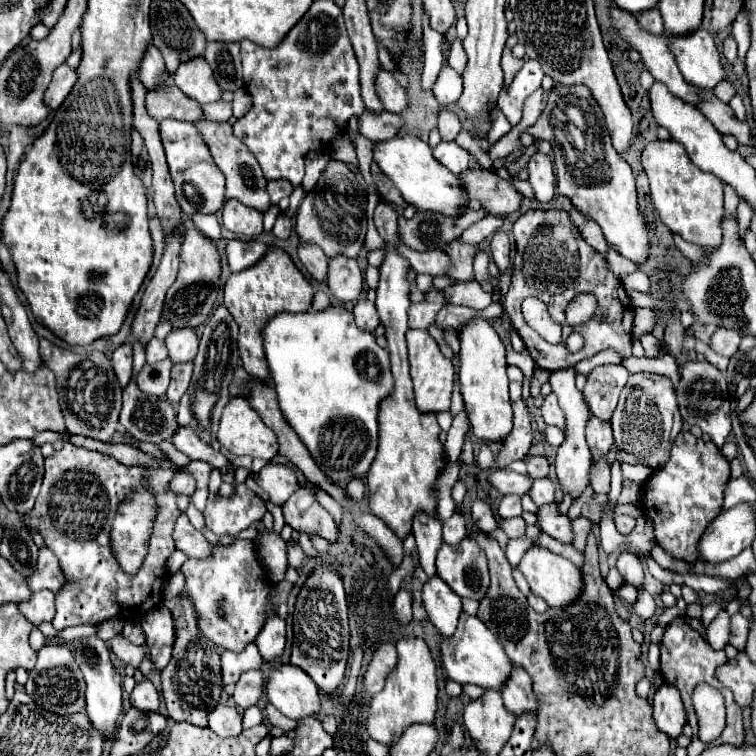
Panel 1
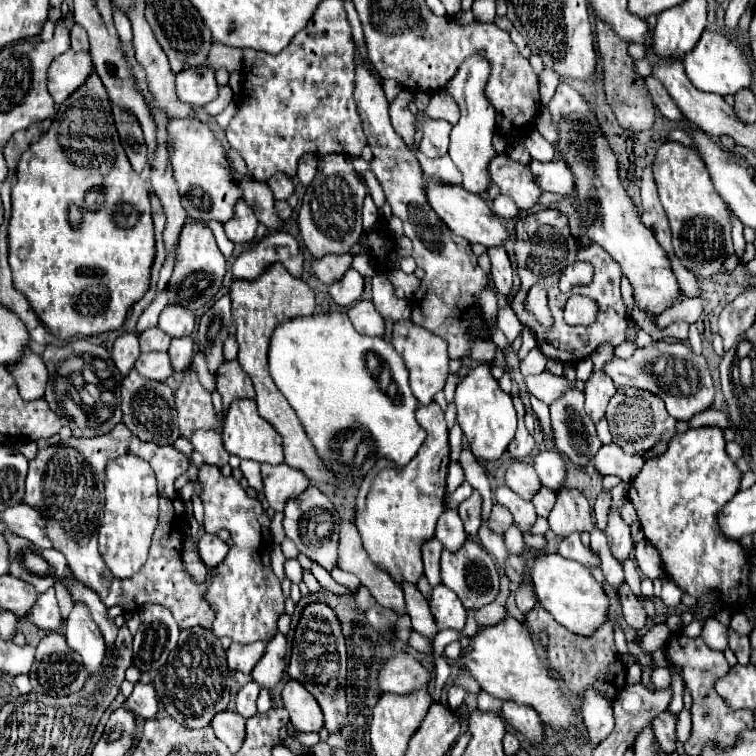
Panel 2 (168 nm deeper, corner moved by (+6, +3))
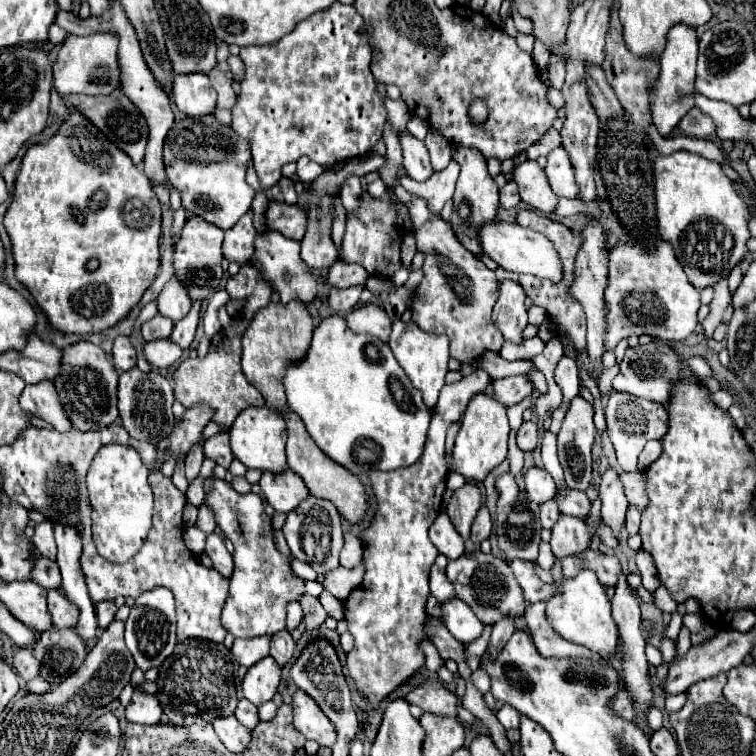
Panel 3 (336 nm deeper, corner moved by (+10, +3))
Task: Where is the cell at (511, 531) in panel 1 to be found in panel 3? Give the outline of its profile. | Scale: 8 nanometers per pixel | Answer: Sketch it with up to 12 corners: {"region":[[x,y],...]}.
{"region":[[480,506],[470,540],[480,544],[492,534],[492,516]]}

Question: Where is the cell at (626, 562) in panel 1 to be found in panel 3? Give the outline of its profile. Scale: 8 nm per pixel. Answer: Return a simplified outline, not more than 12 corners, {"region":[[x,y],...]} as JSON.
{"region":[[618,472],[600,480],[602,518],[614,536],[622,532],[628,502]]}

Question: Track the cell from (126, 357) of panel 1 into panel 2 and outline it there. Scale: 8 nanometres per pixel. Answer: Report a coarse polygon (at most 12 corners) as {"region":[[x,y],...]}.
{"region":[[136,336],[114,342],[112,360],[122,376],[132,370],[140,350]]}

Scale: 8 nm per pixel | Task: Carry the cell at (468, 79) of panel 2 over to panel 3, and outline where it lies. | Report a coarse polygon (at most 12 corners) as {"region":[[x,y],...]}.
{"region":[[452,150],[460,164],[448,220],[480,258],[480,228],[498,220],[498,186],[478,150]]}

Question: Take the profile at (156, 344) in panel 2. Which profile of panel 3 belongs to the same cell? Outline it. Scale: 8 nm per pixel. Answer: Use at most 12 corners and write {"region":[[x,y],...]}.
{"region":[[156,314],[142,324],[146,342],[168,338],[174,322]]}

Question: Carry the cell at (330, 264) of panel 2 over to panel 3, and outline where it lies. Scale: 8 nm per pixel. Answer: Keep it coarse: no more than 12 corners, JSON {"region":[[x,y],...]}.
{"region":[[336,262],[328,272],[334,288],[364,286],[370,274],[360,264]]}

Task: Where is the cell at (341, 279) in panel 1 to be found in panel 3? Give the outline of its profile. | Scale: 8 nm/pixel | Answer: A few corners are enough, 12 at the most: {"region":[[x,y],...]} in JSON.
{"region":[[364,288],[330,290],[334,312],[350,312]]}

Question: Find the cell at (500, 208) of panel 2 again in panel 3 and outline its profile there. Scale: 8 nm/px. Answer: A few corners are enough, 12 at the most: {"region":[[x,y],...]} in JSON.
{"region":[[514,180],[500,188],[500,206],[514,210],[520,194]]}

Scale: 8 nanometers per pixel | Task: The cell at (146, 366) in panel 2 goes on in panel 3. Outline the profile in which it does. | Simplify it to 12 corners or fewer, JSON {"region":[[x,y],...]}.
{"region":[[170,338],[152,340],[144,356],[152,368],[168,368],[182,358]]}

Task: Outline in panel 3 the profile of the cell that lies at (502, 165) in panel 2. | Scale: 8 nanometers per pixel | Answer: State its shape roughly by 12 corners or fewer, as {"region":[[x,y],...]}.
{"region":[[528,160],[514,168],[520,196],[544,214],[556,210],[546,172]]}

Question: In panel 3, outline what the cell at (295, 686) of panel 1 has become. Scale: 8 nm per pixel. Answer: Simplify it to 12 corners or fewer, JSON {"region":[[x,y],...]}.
{"region":[[306,692],[294,694],[294,726],[320,746],[336,728]]}

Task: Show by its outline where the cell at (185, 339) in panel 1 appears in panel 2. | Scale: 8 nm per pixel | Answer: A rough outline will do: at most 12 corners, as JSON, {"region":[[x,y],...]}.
{"region":[[166,306],[158,328],[170,338],[194,332],[194,314]]}

